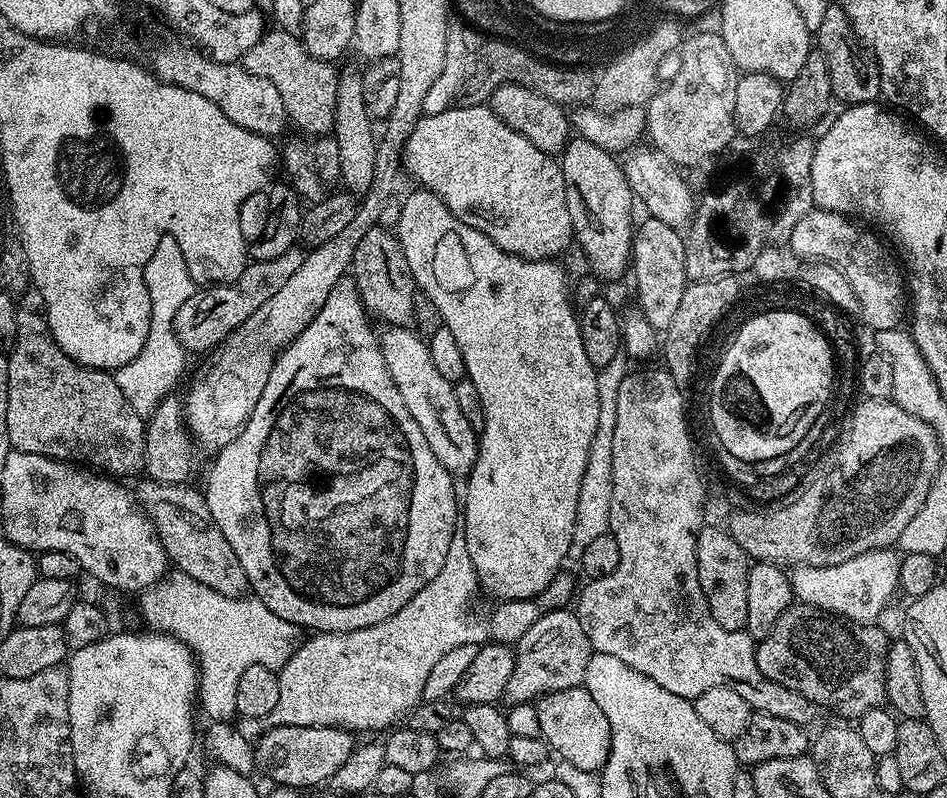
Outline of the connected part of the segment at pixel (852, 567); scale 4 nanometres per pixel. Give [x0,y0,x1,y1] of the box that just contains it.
[800,548,900,624]

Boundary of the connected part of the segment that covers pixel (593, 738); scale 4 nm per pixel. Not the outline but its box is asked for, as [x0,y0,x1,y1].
[534,686,611,773]

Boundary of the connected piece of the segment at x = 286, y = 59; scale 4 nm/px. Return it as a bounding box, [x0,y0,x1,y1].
[242,30,338,138]

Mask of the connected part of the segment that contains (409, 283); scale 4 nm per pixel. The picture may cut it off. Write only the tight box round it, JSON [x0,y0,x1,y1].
[350,226,418,326]

